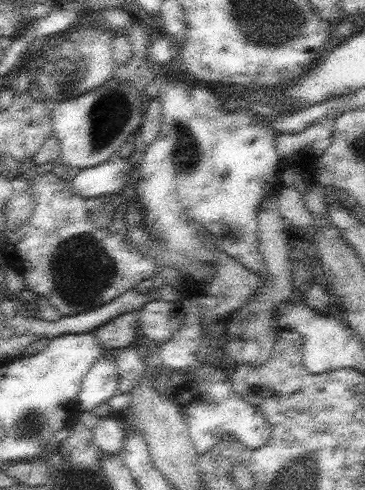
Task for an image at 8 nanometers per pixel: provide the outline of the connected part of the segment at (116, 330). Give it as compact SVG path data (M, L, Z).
M133 310L109 320L108 323L94 331L96 341L106 350L126 348L137 344L140 332L136 315L138 315L138 310Z

